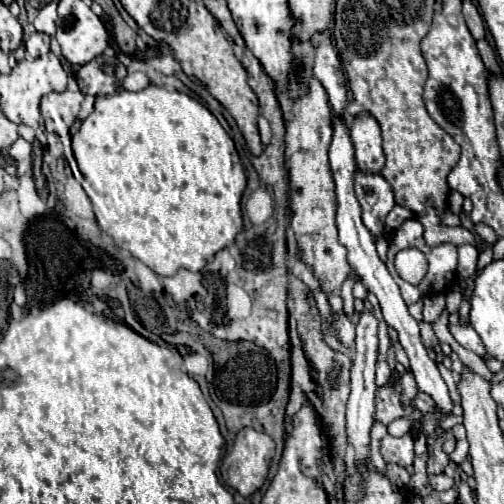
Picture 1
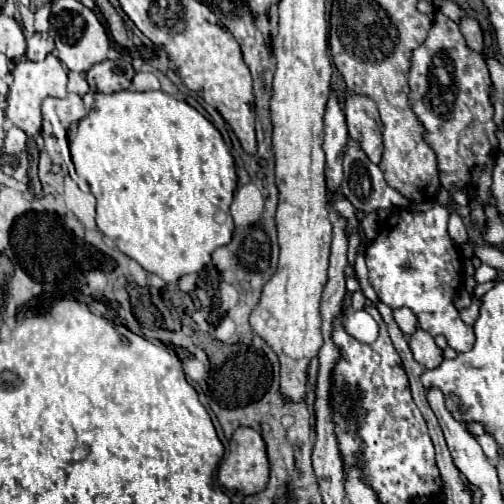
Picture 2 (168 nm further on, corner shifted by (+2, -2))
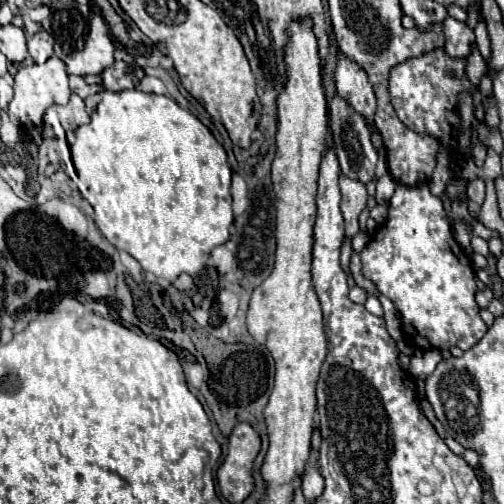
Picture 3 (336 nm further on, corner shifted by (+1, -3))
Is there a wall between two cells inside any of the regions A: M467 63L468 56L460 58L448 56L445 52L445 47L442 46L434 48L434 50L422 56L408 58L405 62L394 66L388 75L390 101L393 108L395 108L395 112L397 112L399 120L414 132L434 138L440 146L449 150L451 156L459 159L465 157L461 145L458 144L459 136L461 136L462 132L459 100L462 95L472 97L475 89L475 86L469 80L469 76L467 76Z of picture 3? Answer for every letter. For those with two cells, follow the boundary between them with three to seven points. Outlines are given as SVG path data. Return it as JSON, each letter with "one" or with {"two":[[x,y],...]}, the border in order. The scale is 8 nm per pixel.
{"A":"one"}

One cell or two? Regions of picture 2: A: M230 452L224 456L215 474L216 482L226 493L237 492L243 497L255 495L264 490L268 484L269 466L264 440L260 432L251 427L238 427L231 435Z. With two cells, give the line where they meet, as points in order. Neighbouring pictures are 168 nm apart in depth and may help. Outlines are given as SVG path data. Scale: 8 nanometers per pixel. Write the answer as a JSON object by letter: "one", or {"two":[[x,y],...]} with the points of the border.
{"A":"one"}

